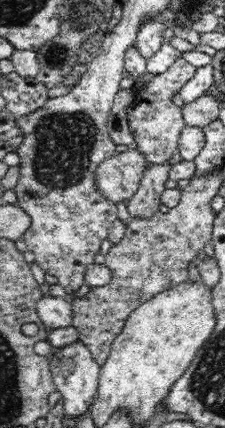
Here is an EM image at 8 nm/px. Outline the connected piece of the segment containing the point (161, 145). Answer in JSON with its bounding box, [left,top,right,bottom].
[131,58,197,164]

